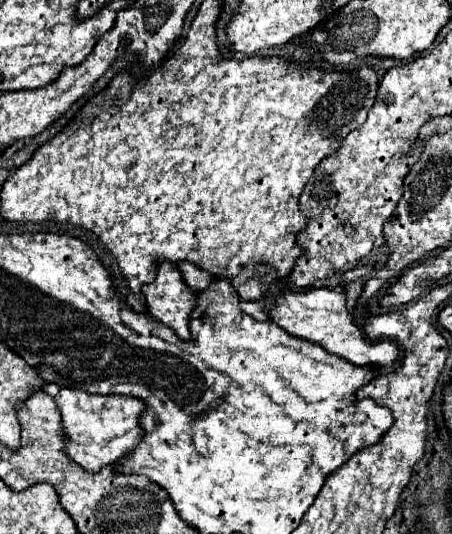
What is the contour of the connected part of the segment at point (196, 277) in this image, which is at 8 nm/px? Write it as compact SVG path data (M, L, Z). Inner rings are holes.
M181 261L177 263L177 269L181 271L185 283L193 289L193 291L199 291L199 289L207 289L207 285L213 281L213 275L189 261Z

